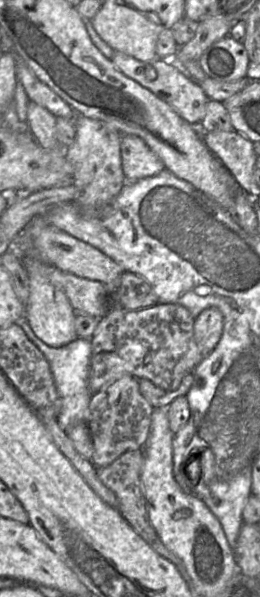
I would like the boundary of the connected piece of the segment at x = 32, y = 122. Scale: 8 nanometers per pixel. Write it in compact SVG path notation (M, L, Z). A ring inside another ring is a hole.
M29 100L27 124L36 141L45 149L60 146L56 132L56 117L44 107Z

